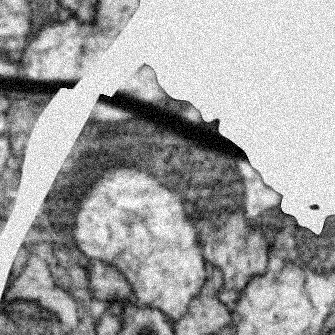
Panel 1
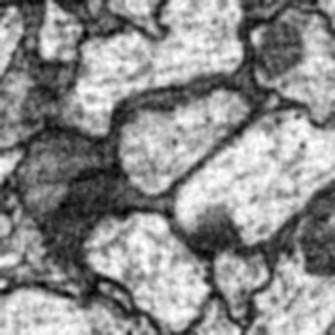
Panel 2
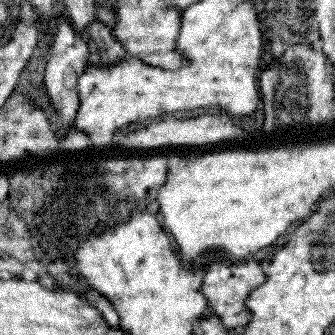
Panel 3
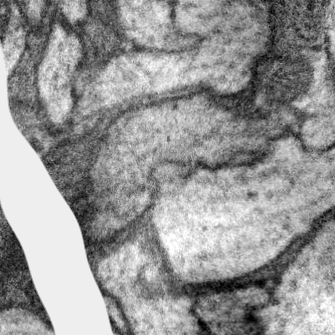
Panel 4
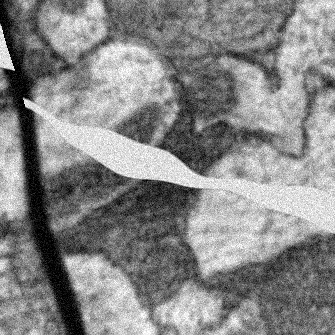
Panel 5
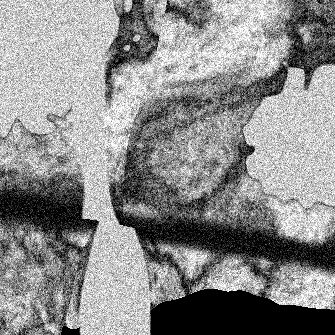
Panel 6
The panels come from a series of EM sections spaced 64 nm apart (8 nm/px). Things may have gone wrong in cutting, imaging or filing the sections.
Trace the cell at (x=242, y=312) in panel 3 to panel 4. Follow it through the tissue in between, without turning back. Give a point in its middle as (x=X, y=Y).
(x=223, y=311)

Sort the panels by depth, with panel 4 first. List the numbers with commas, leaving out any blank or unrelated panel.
4, 3, 2, 6, 1, 5

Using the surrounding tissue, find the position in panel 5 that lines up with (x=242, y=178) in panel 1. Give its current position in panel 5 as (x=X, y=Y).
(x=188, y=248)

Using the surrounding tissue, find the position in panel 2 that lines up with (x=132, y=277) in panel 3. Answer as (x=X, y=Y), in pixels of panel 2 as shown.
(x=147, y=267)

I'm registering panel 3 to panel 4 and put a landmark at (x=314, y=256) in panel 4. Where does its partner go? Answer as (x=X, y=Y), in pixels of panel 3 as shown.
(x=308, y=239)

